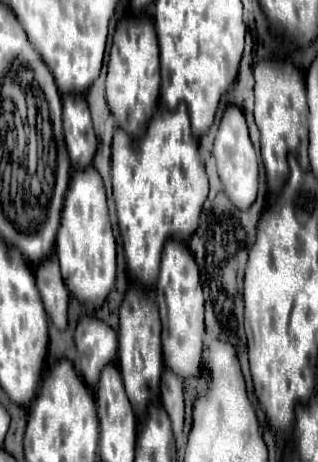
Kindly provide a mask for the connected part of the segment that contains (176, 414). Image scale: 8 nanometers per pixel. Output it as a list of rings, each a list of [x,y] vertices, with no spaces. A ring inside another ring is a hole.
[[[169,369],[163,371],[161,377],[161,403],[167,411],[175,437],[181,437],[183,421],[185,421],[185,391],[183,391],[183,379],[179,379]]]

